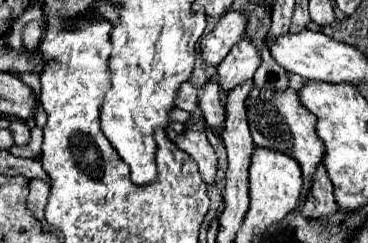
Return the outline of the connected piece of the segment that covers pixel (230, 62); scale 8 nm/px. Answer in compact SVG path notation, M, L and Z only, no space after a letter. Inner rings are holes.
M239 41L233 45L229 55L219 63L217 67L217 77L219 77L219 87L223 91L231 91L237 85L241 85L247 79L253 79L257 67L259 67L259 53L249 41Z

